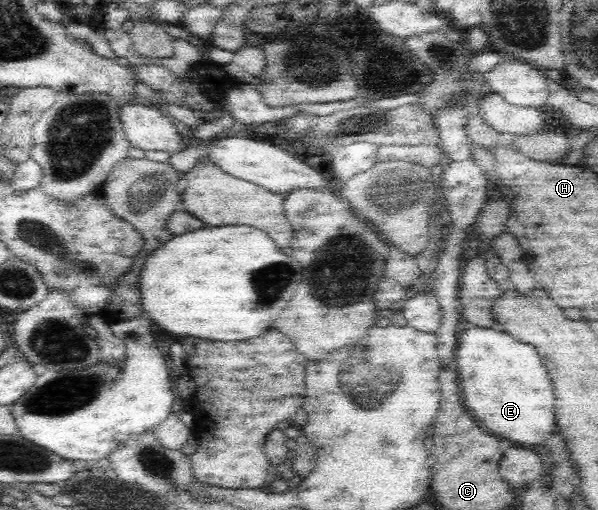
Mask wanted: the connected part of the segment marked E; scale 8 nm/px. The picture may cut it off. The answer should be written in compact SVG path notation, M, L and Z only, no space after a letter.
M472 327L458 334L455 358L464 406L485 431L520 446L544 444L554 434L554 386L530 344L514 340L500 328Z

